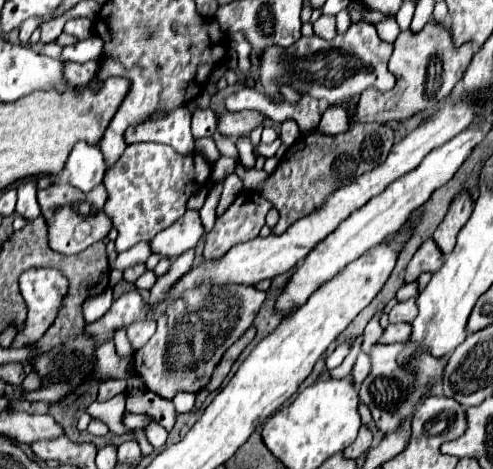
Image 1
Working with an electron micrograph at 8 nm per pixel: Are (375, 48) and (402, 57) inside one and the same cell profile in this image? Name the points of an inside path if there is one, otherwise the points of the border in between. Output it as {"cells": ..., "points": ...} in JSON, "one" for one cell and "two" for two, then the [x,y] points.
{"cells":"two","points":[[355,102],[368,89],[377,89],[382,93],[395,89],[398,78],[388,69],[394,44]]}

